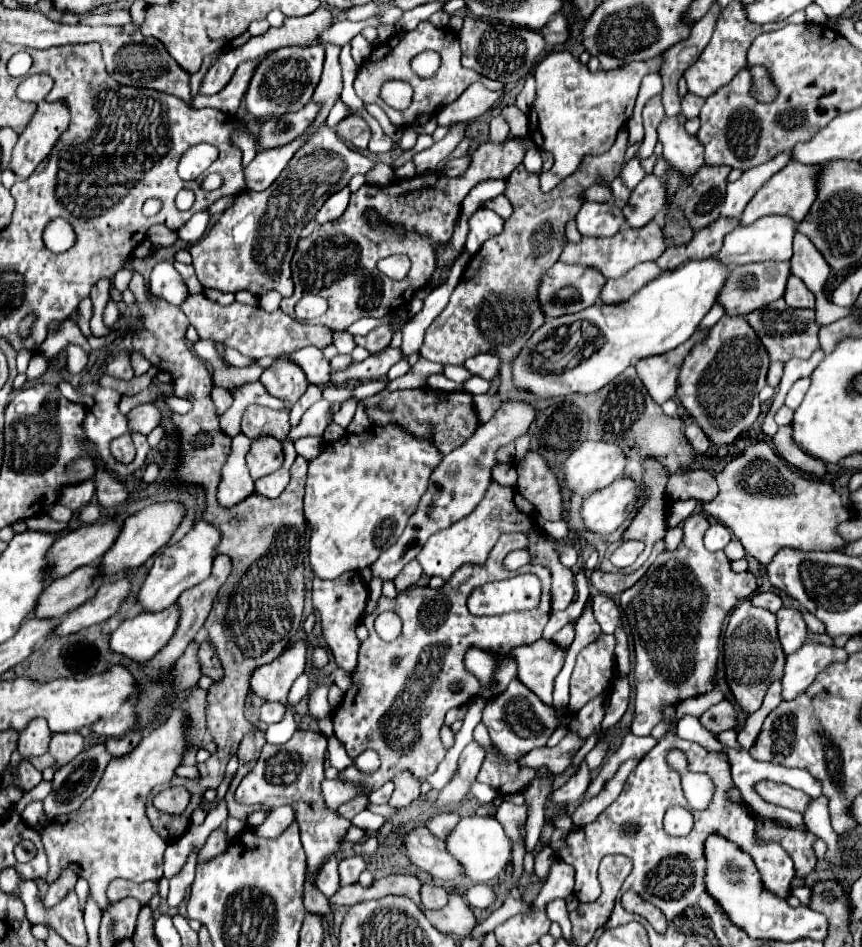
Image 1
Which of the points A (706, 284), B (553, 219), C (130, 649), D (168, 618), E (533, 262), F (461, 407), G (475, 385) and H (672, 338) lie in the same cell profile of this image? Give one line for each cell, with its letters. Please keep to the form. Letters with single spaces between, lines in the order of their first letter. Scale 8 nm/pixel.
A H
B E
C D
F
G

